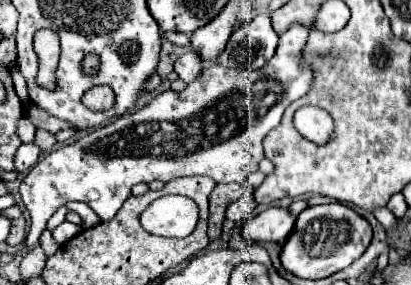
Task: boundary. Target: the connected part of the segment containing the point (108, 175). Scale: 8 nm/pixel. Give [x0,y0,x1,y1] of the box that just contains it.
[19,24,311,252]

